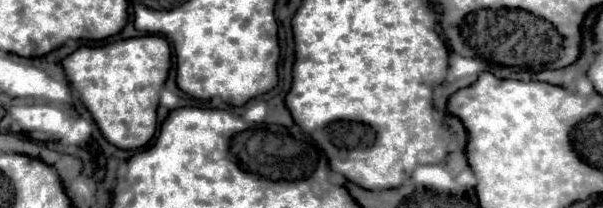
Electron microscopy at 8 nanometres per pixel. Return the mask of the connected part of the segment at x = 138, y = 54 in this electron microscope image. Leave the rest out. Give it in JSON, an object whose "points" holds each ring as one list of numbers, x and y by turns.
{"points":[[142,35,100,47,80,47,62,61,72,87,80,93,102,135,118,149,140,149,152,141,160,89,168,79,170,63,170,45,158,35]]}

